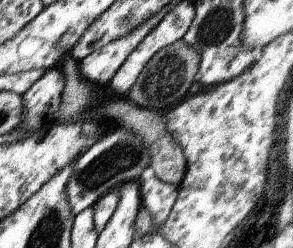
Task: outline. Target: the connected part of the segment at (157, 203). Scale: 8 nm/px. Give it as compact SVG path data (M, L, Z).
M151 174L144 176L140 184L142 206L150 211L155 222L155 232L158 232L176 202L179 188Z

